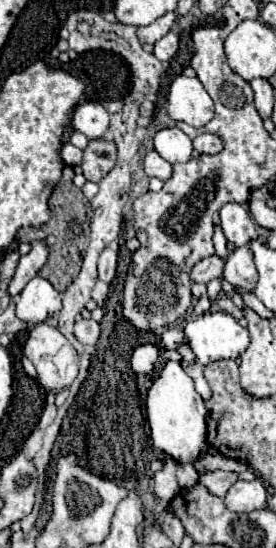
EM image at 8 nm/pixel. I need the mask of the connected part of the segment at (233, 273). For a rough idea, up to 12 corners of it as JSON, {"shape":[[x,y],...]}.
{"shape":[[247,246],[237,248],[223,272],[241,296],[255,292],[257,270]]}

